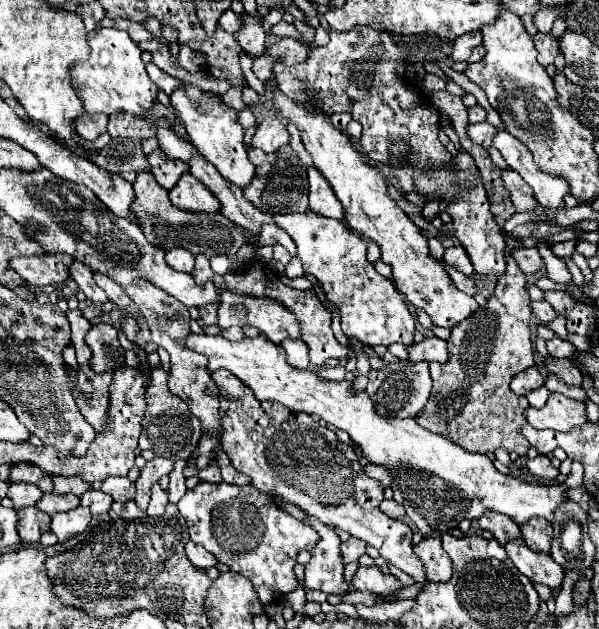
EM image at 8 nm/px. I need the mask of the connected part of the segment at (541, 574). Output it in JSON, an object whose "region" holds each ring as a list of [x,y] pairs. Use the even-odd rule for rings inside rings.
{"region":[[[525,542],[507,544],[505,550],[507,550],[507,556],[513,560],[513,564],[519,568],[519,572],[523,572],[531,582],[549,586],[551,590],[561,588],[565,572],[551,556],[541,556],[525,548]]]}

